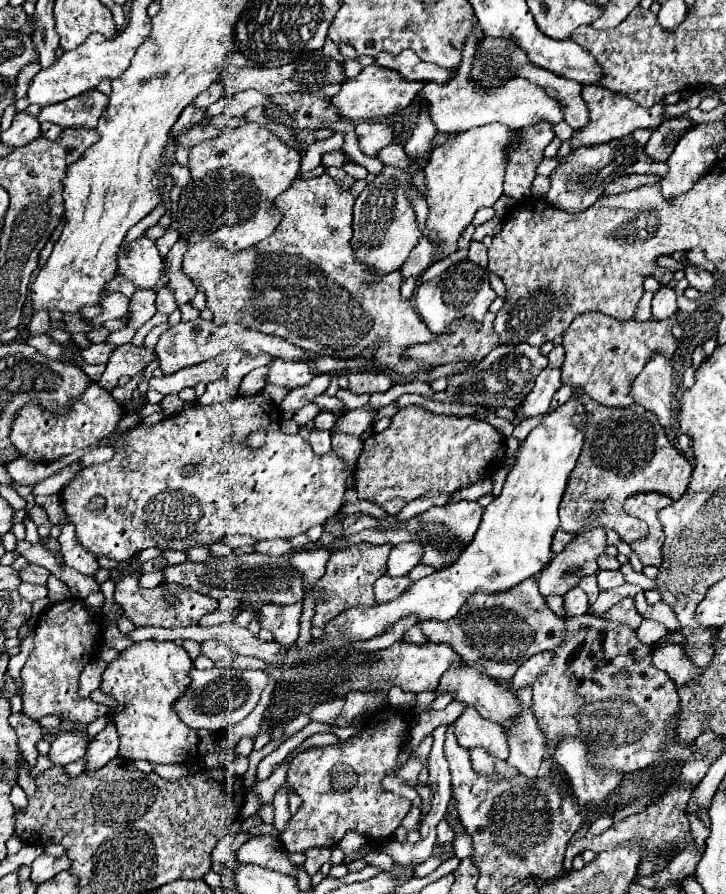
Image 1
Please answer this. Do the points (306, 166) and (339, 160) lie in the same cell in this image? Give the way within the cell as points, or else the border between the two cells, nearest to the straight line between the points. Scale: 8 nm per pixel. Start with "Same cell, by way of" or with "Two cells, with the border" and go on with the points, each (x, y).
Two cells, with the border (322, 165), (322, 156), (325, 155), (325, 153), (332, 153), (333, 151), (337, 151), (345, 147)

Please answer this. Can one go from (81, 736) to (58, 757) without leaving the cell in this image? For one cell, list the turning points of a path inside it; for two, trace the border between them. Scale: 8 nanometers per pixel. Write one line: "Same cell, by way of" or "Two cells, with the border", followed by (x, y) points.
Same cell, by way of (78, 746)

